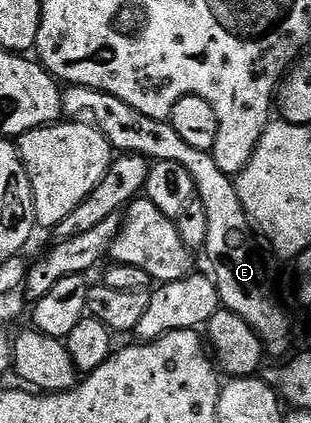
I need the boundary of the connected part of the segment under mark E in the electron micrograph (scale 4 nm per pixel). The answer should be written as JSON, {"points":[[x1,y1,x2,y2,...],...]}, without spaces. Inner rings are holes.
{"points":[[67,85,62,96,62,113,67,119,94,125,106,135,115,151,139,154,142,158,154,162,184,164,184,168,192,172,197,197,204,204,204,212,208,212,208,240,204,255,206,254,211,268,214,269,212,277,218,289,219,303,240,316,258,333,267,355,285,355,287,351,284,344,292,344,292,318,276,316,278,312,270,308,266,296,270,285,278,282,280,278,274,271,275,255,252,225,244,204,240,204,235,179,225,174,220,164,216,164,213,153,192,148,192,144,185,142,180,132,176,132,176,128,172,128,167,119,144,116,144,112,136,112,136,108,124,104,124,100,116,100,116,96,103,90]]}

